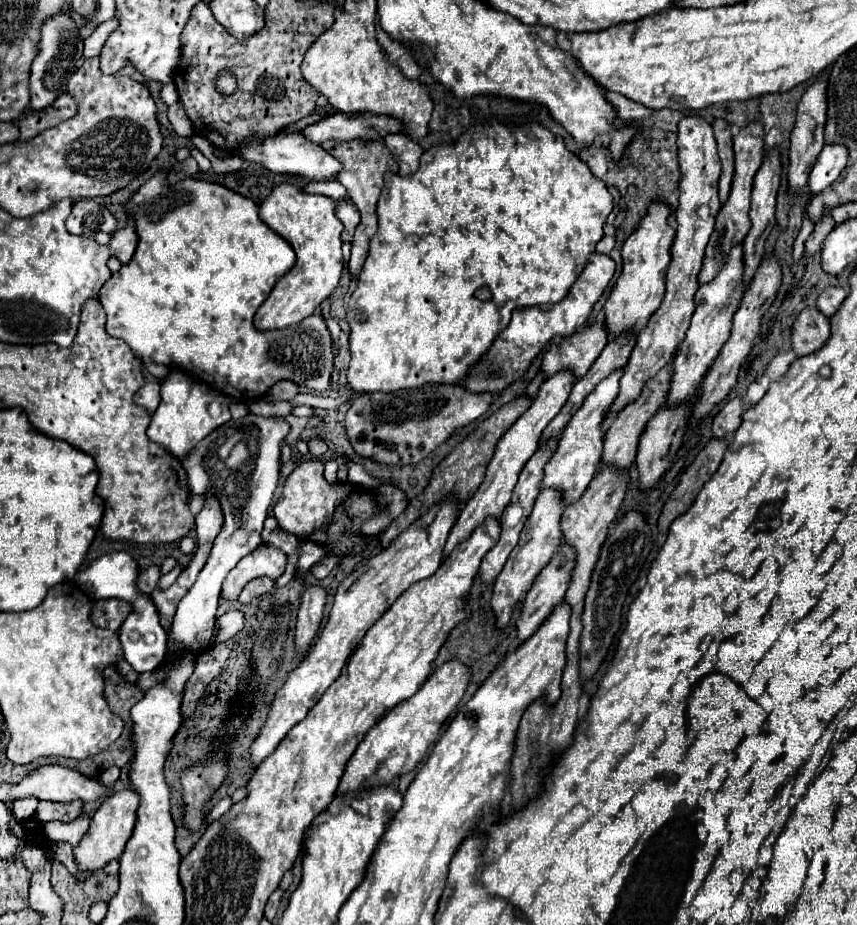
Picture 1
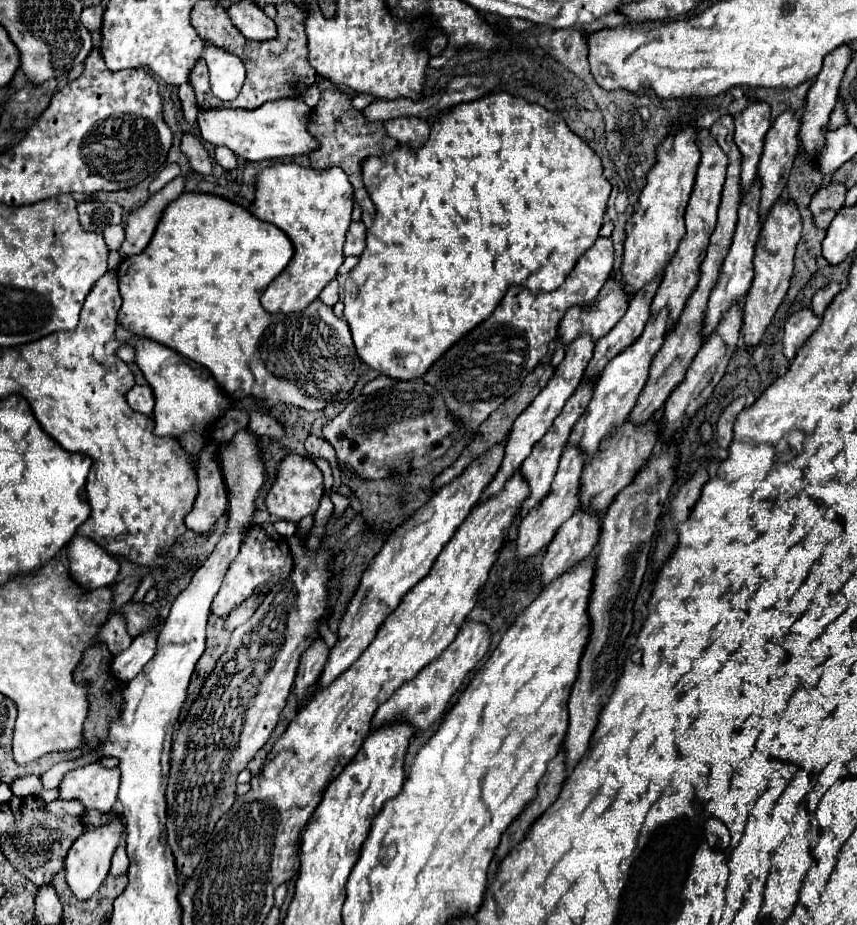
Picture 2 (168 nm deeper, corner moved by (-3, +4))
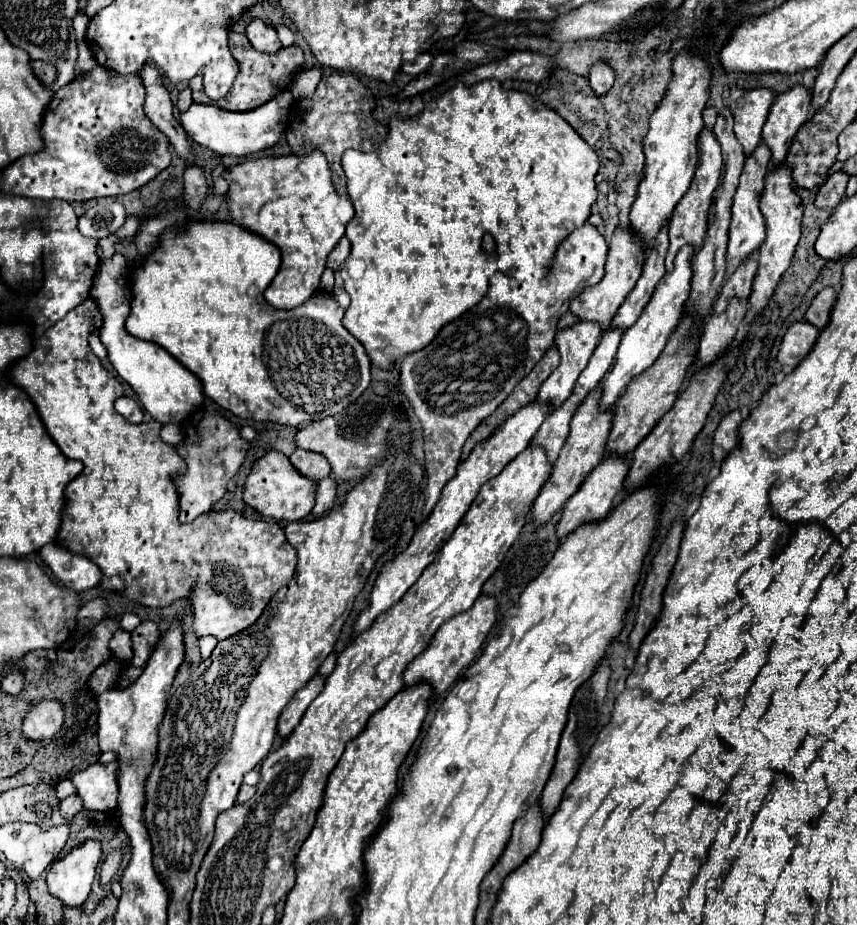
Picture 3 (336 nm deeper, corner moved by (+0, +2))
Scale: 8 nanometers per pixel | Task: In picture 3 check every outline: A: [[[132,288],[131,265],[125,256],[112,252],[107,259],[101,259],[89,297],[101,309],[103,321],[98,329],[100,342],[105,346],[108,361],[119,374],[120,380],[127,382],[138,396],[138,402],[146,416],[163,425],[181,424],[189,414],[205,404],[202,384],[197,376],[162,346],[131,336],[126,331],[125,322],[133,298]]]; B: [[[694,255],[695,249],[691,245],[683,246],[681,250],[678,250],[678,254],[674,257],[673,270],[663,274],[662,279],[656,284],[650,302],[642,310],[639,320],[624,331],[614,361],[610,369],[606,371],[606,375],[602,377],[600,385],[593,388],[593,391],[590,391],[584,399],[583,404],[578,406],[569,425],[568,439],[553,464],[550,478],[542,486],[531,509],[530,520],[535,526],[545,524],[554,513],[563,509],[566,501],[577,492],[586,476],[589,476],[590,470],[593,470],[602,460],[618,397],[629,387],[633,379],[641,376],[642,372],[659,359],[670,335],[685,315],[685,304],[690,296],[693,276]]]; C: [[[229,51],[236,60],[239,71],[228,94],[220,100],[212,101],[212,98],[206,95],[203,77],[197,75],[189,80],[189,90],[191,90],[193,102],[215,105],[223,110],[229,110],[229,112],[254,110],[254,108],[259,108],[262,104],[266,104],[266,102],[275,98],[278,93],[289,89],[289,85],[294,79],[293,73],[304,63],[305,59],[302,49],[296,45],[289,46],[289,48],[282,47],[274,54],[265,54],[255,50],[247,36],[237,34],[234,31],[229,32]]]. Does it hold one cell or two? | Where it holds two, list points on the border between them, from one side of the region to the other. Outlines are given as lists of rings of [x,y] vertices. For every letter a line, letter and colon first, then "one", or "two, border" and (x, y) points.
A: one
B: two, border (601, 384), (598, 406), (601, 409), (607, 409), (611, 406), (613, 408)
C: one

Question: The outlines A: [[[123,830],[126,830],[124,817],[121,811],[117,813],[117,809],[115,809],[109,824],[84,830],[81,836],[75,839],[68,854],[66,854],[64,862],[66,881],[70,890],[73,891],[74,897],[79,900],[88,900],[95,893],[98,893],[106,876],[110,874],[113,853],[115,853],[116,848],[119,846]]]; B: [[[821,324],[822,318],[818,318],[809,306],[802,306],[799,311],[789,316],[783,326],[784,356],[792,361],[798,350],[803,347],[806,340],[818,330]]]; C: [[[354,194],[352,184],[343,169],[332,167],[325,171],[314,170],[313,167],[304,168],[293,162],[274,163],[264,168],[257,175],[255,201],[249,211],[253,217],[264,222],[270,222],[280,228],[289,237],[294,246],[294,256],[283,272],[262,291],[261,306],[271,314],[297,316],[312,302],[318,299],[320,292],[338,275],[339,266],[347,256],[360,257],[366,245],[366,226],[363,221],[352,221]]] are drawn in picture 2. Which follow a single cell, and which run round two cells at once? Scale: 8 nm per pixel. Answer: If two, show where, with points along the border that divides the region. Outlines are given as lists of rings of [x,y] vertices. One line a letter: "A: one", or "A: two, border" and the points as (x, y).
A: one
B: one
C: two, border (351, 220), (345, 233), (342, 250), (346, 256)

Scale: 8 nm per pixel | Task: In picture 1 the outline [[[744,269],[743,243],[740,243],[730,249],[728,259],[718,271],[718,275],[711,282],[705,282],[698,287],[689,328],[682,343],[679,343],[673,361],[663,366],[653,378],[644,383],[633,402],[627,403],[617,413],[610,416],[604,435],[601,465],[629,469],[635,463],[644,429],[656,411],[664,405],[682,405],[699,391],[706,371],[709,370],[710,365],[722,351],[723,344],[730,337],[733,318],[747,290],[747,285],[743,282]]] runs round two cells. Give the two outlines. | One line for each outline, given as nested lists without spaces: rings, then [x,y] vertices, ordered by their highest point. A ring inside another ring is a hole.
[[[740,243],[730,249],[728,259],[718,275],[711,282],[698,287],[689,328],[673,357],[673,377],[666,405],[682,405],[698,392],[706,371],[722,351],[723,344],[730,337],[735,313],[747,290],[747,285],[743,282],[744,269],[743,243]]]
[[[673,361],[663,366],[653,378],[644,383],[639,395],[633,402],[627,403],[617,413],[612,414],[608,420],[604,435],[603,454],[601,465],[616,466],[620,469],[629,469],[635,463],[636,453],[638,450],[640,438],[653,418],[656,411],[666,405],[667,396],[670,391],[671,379],[673,377]]]

